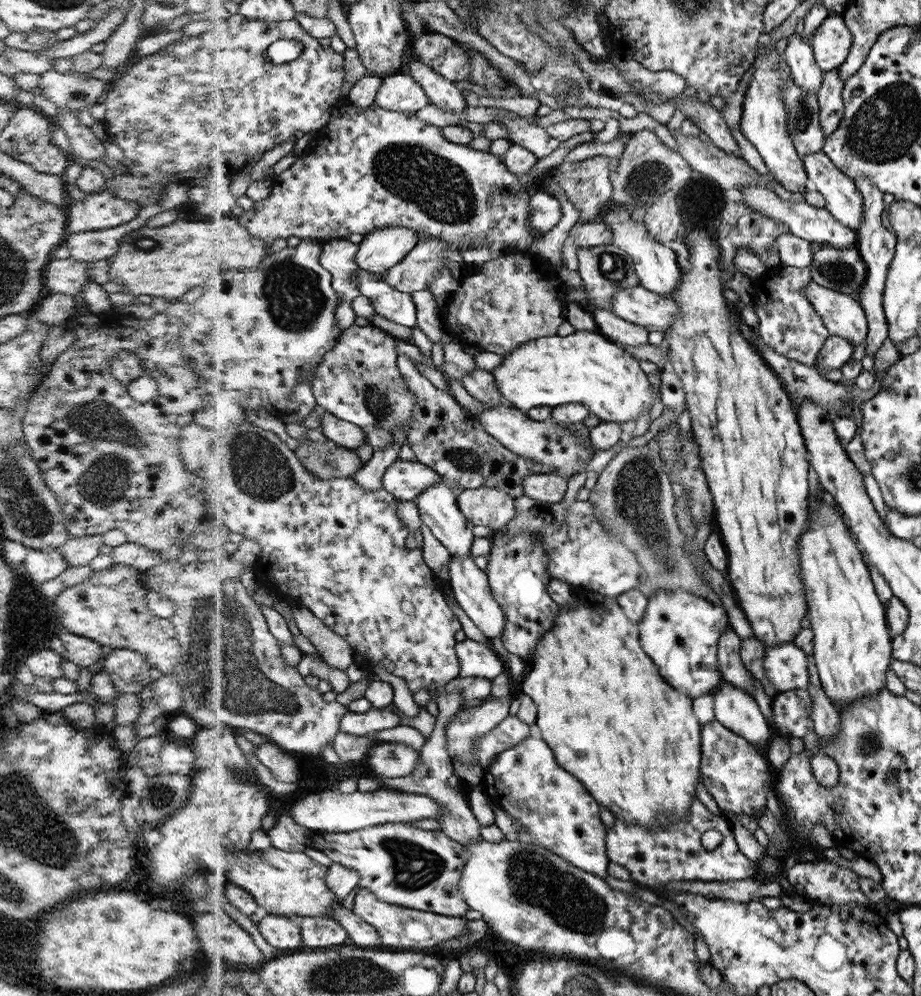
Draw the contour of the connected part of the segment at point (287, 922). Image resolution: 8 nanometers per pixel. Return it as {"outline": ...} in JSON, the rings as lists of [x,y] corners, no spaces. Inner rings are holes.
{"outline":[[[268,914],[259,928],[262,935],[276,948],[294,948],[293,952],[304,949],[303,928],[295,918]]]}

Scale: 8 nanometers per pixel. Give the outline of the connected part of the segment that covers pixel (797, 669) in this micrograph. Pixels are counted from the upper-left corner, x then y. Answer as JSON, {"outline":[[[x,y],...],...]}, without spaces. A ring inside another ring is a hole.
{"outline":[[[790,641],[784,645],[766,646],[762,664],[770,684],[777,694],[808,688],[808,655]]]}

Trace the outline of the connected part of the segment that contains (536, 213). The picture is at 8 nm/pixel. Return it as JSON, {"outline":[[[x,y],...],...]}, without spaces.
{"outline":[[[534,190],[531,195],[531,226],[536,236],[549,232],[562,218],[562,206],[556,196],[544,190]]]}

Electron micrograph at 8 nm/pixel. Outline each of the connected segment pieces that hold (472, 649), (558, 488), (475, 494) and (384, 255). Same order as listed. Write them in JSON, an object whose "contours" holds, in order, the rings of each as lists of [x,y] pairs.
{"contours":[[[[466,639],[457,644],[457,651],[462,663],[460,678],[476,676],[492,681],[504,670],[504,663],[490,646],[474,639]]],[[[532,474],[524,478],[524,496],[537,502],[562,503],[568,489],[568,478],[558,474]]],[[[491,487],[458,491],[462,514],[473,525],[503,529],[516,514],[515,500]]],[[[387,227],[365,236],[357,260],[362,269],[385,277],[419,245],[420,234],[407,227]]]]}

